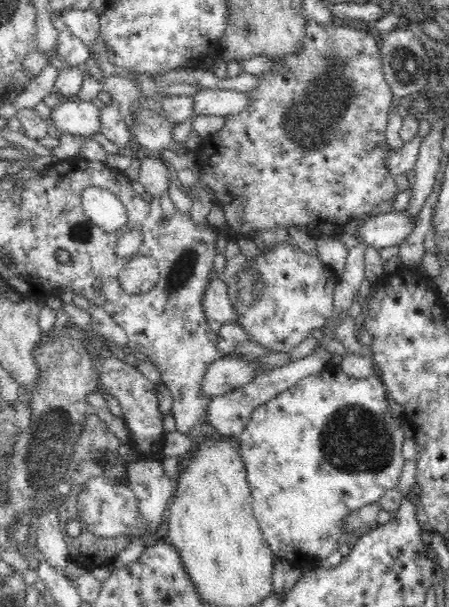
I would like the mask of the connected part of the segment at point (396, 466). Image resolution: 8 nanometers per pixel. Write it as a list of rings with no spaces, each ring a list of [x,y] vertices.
[[[328,366],[320,373],[309,375],[301,379],[298,384],[279,393],[277,397],[269,399],[265,405],[259,405],[252,412],[243,433],[239,435],[238,452],[243,460],[247,481],[252,491],[254,501],[254,516],[260,525],[261,531],[265,536],[266,542],[271,546],[274,555],[281,559],[289,559],[291,565],[298,563],[318,564],[323,559],[327,559],[333,551],[343,548],[345,528],[343,528],[343,519],[370,503],[378,502],[387,491],[397,488],[405,458],[402,454],[402,445],[404,442],[403,430],[401,430],[402,417],[395,417],[391,414],[391,408],[385,398],[386,385],[377,380],[373,375],[365,379],[355,379],[347,376],[343,371],[336,367]]]

